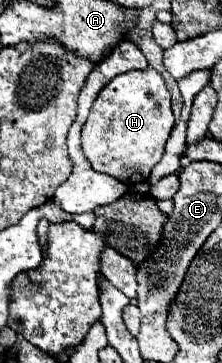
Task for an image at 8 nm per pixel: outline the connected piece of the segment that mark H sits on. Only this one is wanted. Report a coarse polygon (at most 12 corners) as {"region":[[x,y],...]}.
{"region":[[147,66],[93,102],[81,144],[93,170],[145,182],[175,124]]}

